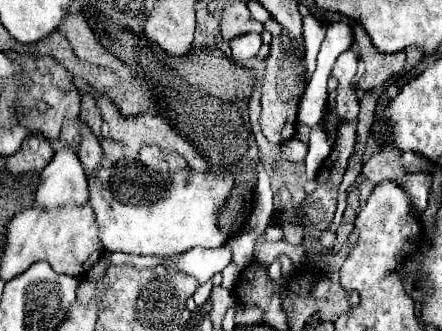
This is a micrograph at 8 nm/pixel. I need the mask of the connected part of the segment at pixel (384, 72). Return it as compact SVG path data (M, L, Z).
M359 24L353 26L353 34L355 42L359 44L361 58L365 60L365 74L357 82L361 90L371 90L377 84L383 84L389 76L397 74L405 66L405 52L395 52L395 54L379 52Z

